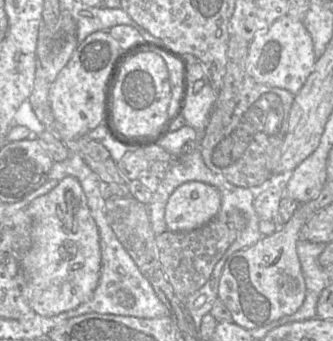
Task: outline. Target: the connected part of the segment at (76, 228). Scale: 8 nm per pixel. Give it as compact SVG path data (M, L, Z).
M65 177L48 193L34 199L26 211L32 221L31 245L21 268L29 306L40 316L52 317L88 301L99 282L101 250L99 230L79 181Z

